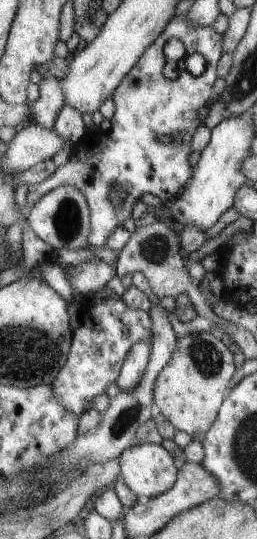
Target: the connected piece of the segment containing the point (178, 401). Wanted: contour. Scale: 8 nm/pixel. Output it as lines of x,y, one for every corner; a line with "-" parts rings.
206,331
185,334
177,339
169,362
154,380
153,406
174,426
191,436
203,440
205,432
218,416
219,404
223,402
225,388
235,372
231,352

